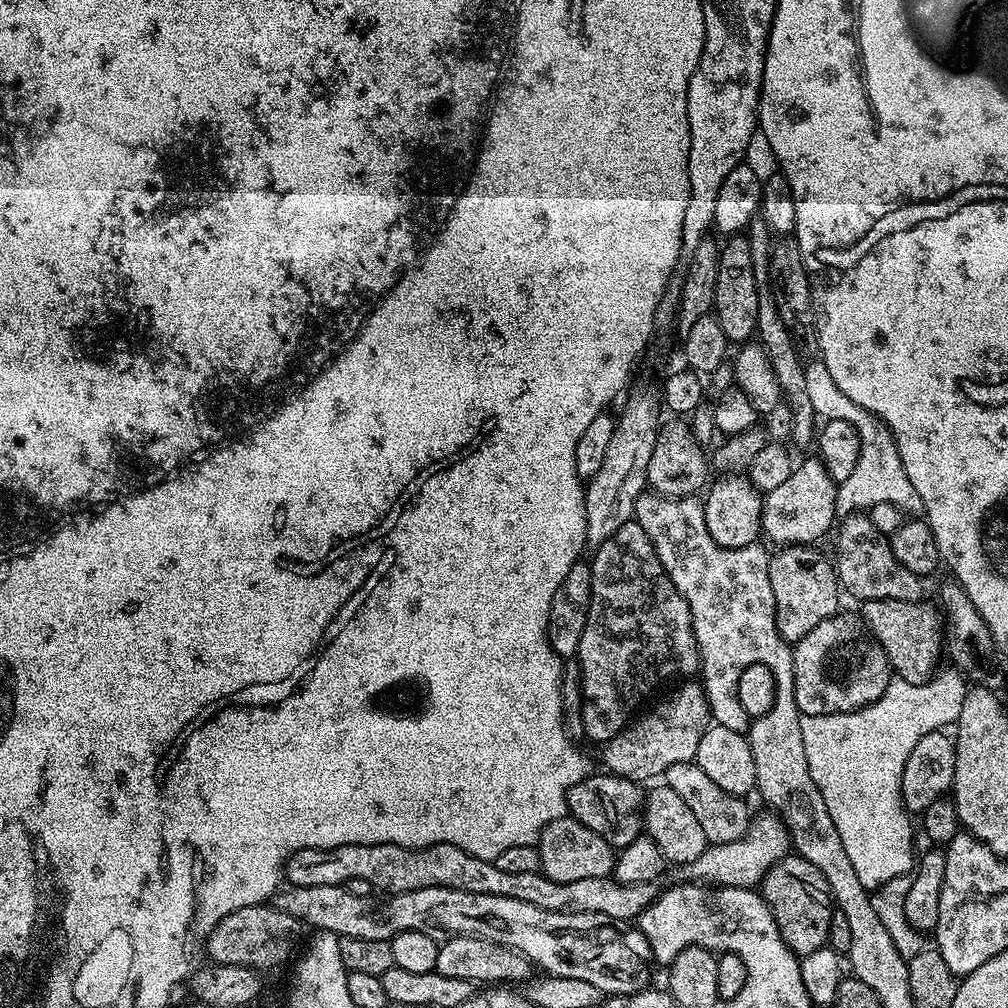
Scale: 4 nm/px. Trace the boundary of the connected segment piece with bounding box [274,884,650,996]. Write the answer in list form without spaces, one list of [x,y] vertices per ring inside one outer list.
[[[331,884],[330,886],[306,886],[305,888],[288,886],[275,893],[274,904],[281,912],[293,916],[298,922],[304,923],[305,920],[306,923],[313,924],[311,926],[313,929],[321,932],[333,932],[335,936],[338,937],[349,936],[350,938],[366,938],[367,940],[386,940],[390,942],[395,936],[402,934],[406,930],[431,932],[433,934],[439,934],[444,938],[450,936],[477,936],[483,940],[489,940],[495,944],[513,948],[515,952],[521,952],[526,959],[532,961],[533,965],[535,965],[541,973],[550,976],[561,976],[562,978],[582,978],[582,982],[590,982],[590,986],[598,986],[601,994],[628,996],[631,992],[644,991],[650,984],[650,980],[648,980],[648,964],[650,965],[648,939],[641,935],[635,927],[629,926],[624,922],[614,921],[606,914],[598,914],[597,912],[555,912],[554,910],[542,910],[541,908],[530,906],[530,902],[518,902],[518,898],[506,898],[498,894],[474,894],[473,892],[458,890],[457,888],[419,888],[418,890],[410,890],[409,892],[363,896],[362,894],[350,894],[347,887],[339,884]]]

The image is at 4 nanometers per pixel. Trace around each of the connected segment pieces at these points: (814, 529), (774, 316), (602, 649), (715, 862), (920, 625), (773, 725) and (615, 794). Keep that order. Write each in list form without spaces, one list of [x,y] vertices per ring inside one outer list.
[[[819,459],[804,460],[801,464],[799,461],[793,467],[790,478],[786,478],[782,486],[770,490],[763,497],[760,509],[763,539],[769,545],[776,544],[775,546],[815,545],[815,540],[823,538],[828,523],[831,522],[832,516],[834,517],[837,487],[837,481],[828,477]]]
[[[756,218],[746,229],[748,245],[750,246],[750,262],[754,262],[754,278],[758,286],[758,318],[756,319],[756,336],[758,343],[766,350],[766,358],[770,358],[770,366],[774,378],[778,380],[778,386],[783,399],[792,408],[793,426],[790,437],[791,443],[813,443],[814,433],[818,428],[818,417],[814,406],[810,406],[810,398],[806,398],[806,374],[804,373],[805,361],[800,361],[800,352],[792,341],[792,332],[789,321],[782,318],[778,306],[772,297],[770,286],[770,258],[772,257],[773,233],[769,232],[764,221]]]
[[[635,519],[626,521],[620,529],[618,529],[609,540],[603,541],[599,545],[600,548],[596,552],[596,557],[590,560],[592,570],[592,601],[590,602],[590,610],[586,618],[586,626],[582,630],[582,638],[580,645],[576,651],[576,656],[580,662],[580,690],[584,694],[584,705],[580,708],[578,717],[579,723],[584,723],[584,732],[592,740],[597,740],[600,746],[603,746],[617,736],[620,729],[629,723],[628,707],[632,704],[632,688],[640,688],[644,684],[644,672],[648,672],[651,668],[657,668],[660,672],[680,672],[687,664],[700,664],[700,650],[696,646],[696,635],[692,629],[692,615],[686,606],[686,602],[682,598],[682,594],[678,594],[678,590],[674,586],[674,582],[670,582],[670,578],[666,574],[666,570],[662,566],[662,562],[658,558],[658,554],[654,550],[654,546],[650,542],[650,538],[646,538],[646,530],[642,530],[642,526],[637,524]]]
[[[775,814],[760,816],[748,825],[748,832],[742,838],[730,844],[716,844],[706,851],[690,865],[697,881],[709,886],[722,888],[750,888],[755,889],[764,879],[768,869],[777,864],[783,856],[789,855],[790,841],[788,829]]]
[[[865,600],[863,601],[862,619],[873,640],[883,648],[893,673],[901,681],[911,685],[923,684],[937,671],[936,659],[942,656],[942,620],[935,616],[924,602],[898,602],[897,600]]]
[[[780,682],[776,685],[774,706],[749,723],[746,735],[754,754],[755,791],[760,792],[765,805],[770,802],[800,802],[800,786],[814,782],[806,762],[806,746],[802,742],[801,715],[796,701],[796,687],[790,682]]]
[[[611,774],[603,775],[589,775],[568,791],[568,812],[573,820],[582,822],[582,826],[590,826],[590,830],[594,830],[594,834],[602,837],[613,850],[619,850],[630,846],[630,842],[641,835],[646,796],[643,791],[640,793],[641,785],[637,781]]]

